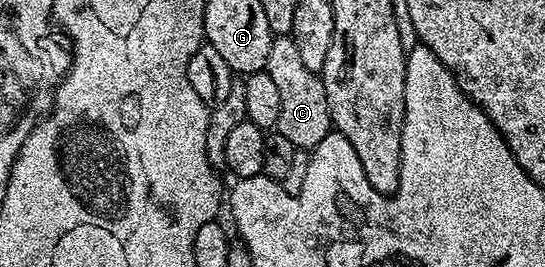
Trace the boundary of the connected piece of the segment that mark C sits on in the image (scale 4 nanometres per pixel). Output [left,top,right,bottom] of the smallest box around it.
[264,36,332,150]

